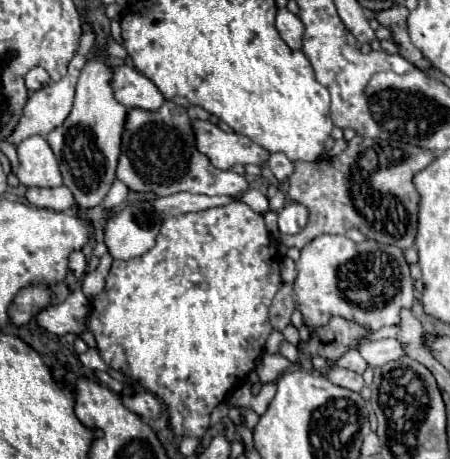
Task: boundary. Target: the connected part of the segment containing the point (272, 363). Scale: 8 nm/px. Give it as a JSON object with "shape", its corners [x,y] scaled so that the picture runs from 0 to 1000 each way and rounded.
{"shape":[[[584,767],[571,789],[567,789],[567,810],[571,810],[580,834],[607,832],[633,802],[642,802],[647,789],[620,771],[593,771]]]}

